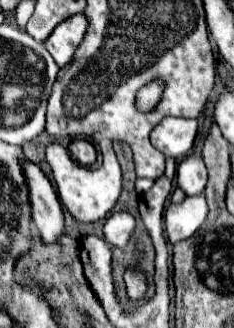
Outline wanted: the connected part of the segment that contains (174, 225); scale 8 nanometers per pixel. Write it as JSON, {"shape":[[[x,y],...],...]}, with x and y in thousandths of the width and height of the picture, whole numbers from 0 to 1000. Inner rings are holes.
{"shape":[[[876,595],[791,601],[765,625],[722,625],[705,643],[705,710],[722,735],[808,729],[876,674],[885,662],[885,619]]]}

